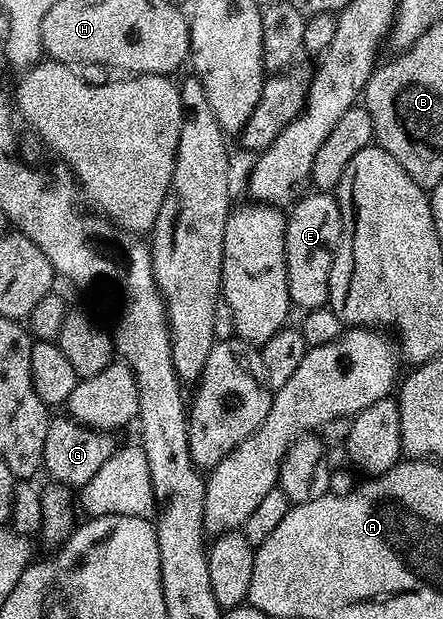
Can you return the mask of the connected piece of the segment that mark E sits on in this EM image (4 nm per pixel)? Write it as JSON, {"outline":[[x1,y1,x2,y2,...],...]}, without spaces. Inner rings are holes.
{"outline":[[329,192,307,194,288,211,285,219,285,263,289,300,301,312,318,310,328,303,333,254,341,243,341,213,336,197]]}

